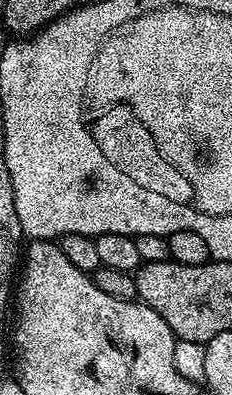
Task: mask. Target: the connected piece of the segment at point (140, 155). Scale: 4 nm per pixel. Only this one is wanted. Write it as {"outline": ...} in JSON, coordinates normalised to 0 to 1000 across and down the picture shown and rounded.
{"outline":[[[500,273],[466,294],[448,294],[431,304],[431,314],[414,319],[414,344],[448,365],[431,372],[440,387],[440,410],[431,415],[466,415],[457,425],[431,425],[431,430],[569,435],[569,446],[586,451],[595,466],[664,481],[681,496],[698,496],[703,506],[711,501],[823,506],[810,461],[750,425],[724,420],[724,405],[703,405],[698,395],[672,390],[672,365],[647,359],[621,314],[603,314],[586,304],[586,294],[569,294],[552,278]]]}

